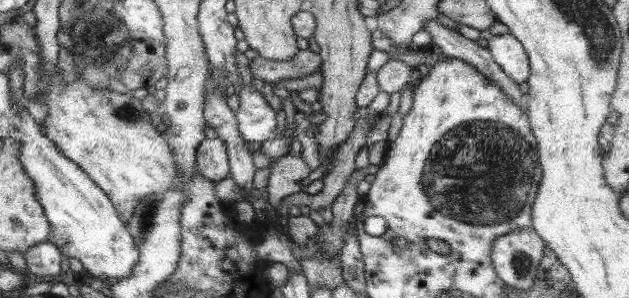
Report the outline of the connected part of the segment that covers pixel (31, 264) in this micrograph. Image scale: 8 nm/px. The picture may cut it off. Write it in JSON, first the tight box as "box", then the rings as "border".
{"box":[24,241,63,279],"border":[[[48,241],[38,243],[24,253],[27,269],[34,275],[44,276],[47,279],[60,273],[60,263],[63,258],[60,249]]]}

